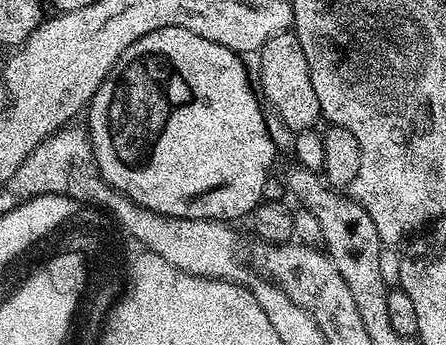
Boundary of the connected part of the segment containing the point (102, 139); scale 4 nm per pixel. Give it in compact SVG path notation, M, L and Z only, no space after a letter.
M163 27L154 33L146 33L146 37L131 43L120 54L120 60L116 62L110 74L104 78L102 85L94 93L92 102L86 108L86 116L88 115L86 130L89 139L92 140L94 164L96 163L97 167L95 170L100 178L105 179L115 191L122 192L126 198L132 199L138 205L159 215L183 219L232 221L230 219L240 219L243 215L250 214L255 209L256 202L264 195L264 186L268 183L268 170L272 167L272 158L277 158L278 152L276 146L272 144L272 138L264 120L266 111L258 98L257 88L253 80L252 83L248 80L248 71L240 59L243 58L226 45L218 45L206 37L198 37L198 33L190 33L190 29L181 27Z

